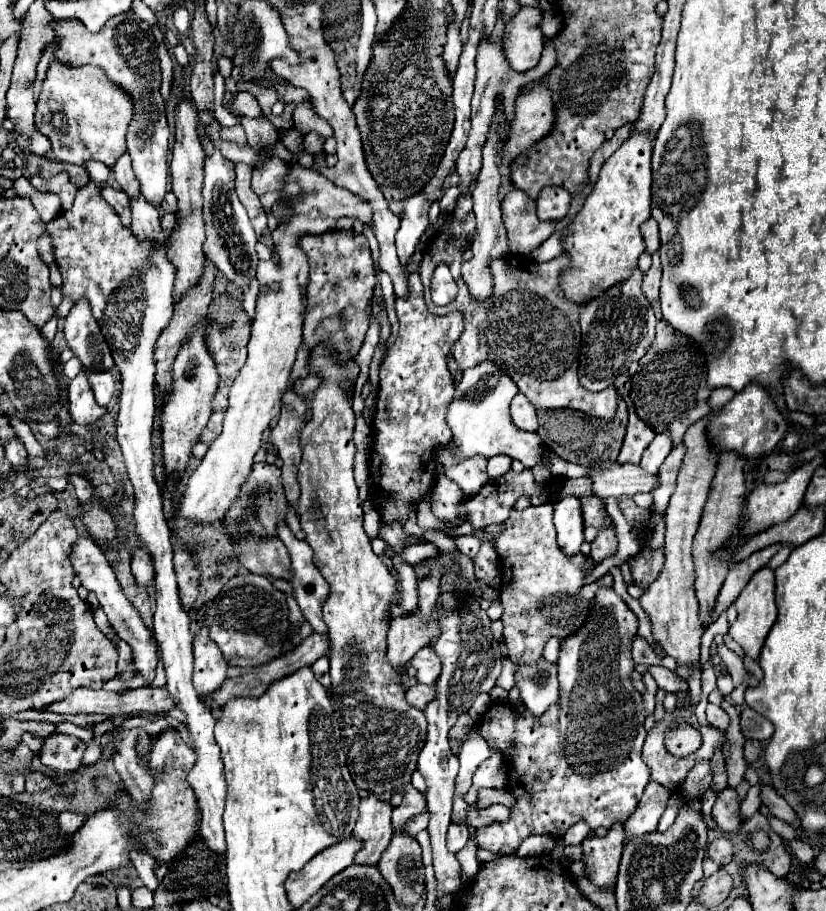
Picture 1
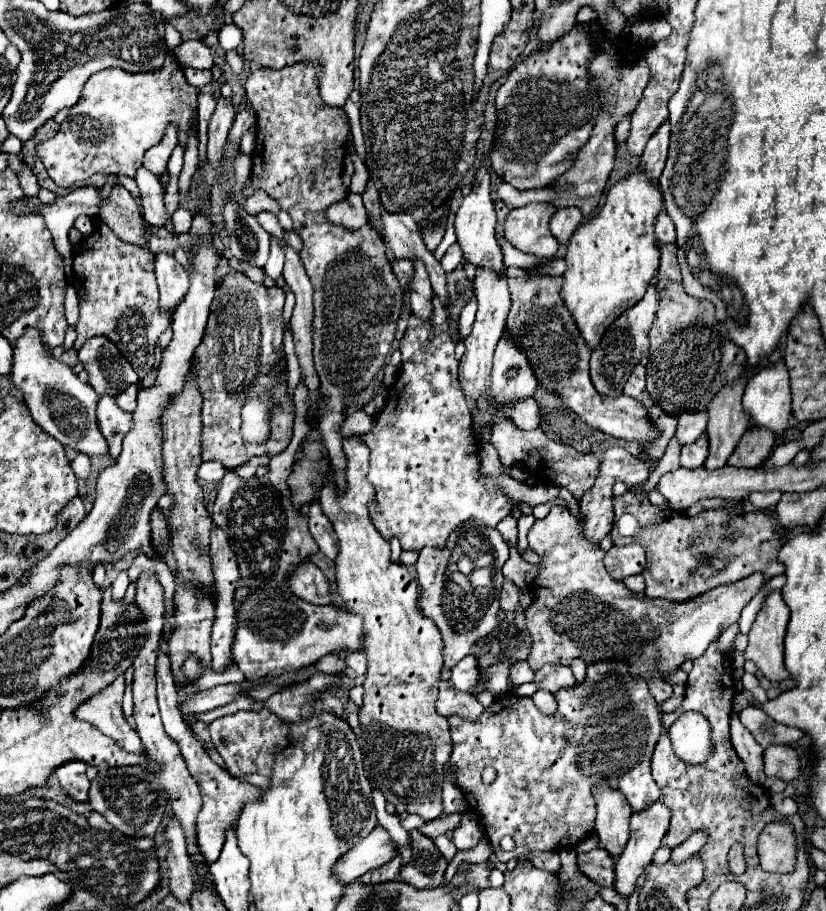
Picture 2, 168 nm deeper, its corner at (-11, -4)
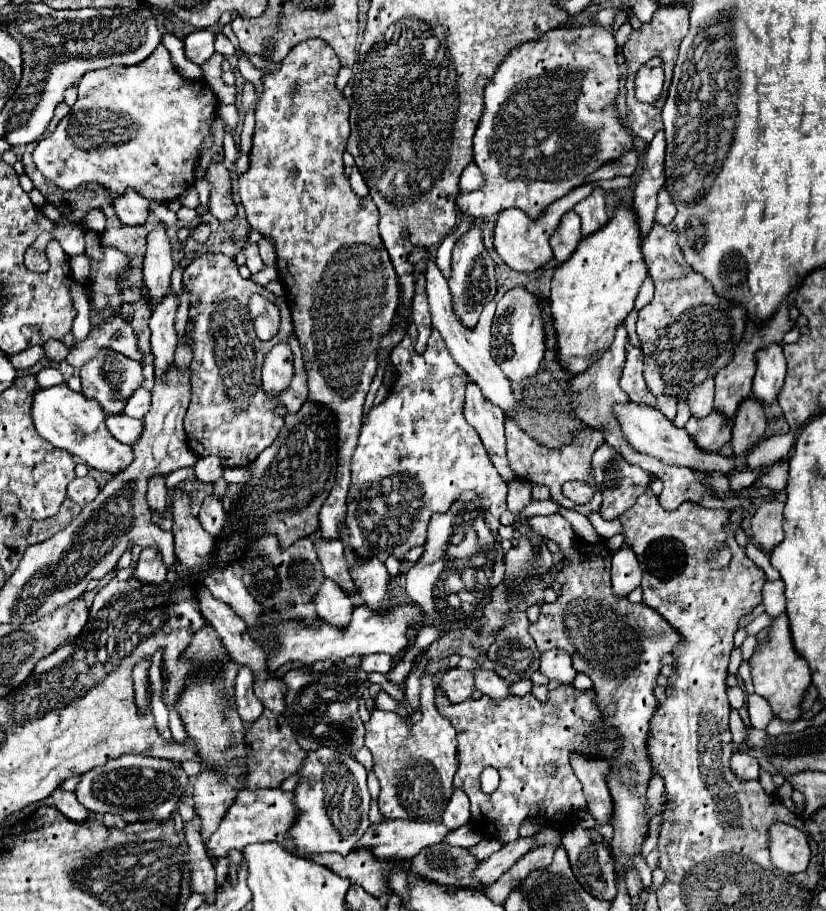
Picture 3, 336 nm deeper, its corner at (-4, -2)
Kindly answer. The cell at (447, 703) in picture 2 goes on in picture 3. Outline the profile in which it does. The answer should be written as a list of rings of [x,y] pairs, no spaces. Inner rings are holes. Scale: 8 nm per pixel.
[[[453,668],[453,670],[449,670],[449,672],[441,678],[439,688],[443,690],[443,694],[445,694],[453,704],[459,704],[459,702],[471,698],[471,694],[473,694],[473,676],[471,676],[471,672]]]

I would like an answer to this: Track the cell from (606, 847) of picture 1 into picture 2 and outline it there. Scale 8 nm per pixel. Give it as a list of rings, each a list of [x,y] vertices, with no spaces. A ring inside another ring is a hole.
[[[600,786],[594,788],[592,792],[598,808],[596,832],[600,836],[600,846],[604,846],[612,854],[612,858],[618,858],[630,836],[628,824],[630,824],[632,810],[624,794],[620,794],[616,788]]]

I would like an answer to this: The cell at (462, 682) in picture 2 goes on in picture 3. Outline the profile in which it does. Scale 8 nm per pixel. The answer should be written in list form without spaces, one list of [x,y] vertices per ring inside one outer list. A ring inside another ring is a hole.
[[[475,668],[473,670],[473,680],[475,680],[475,690],[491,696],[491,698],[505,698],[511,696],[509,684],[501,680],[493,670],[485,668]]]

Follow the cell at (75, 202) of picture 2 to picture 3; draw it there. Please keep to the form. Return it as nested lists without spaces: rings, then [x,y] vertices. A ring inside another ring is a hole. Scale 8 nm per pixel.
[[[131,188],[125,194],[119,194],[111,206],[123,224],[145,224],[147,222],[149,202]]]

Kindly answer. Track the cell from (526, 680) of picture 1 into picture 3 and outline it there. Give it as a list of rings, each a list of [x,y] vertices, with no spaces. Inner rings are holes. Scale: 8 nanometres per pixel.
[[[553,650],[553,652],[543,652],[541,654],[541,666],[539,672],[543,676],[547,676],[549,680],[559,680],[561,684],[571,684],[575,670],[571,666],[569,654],[561,652],[561,650]]]

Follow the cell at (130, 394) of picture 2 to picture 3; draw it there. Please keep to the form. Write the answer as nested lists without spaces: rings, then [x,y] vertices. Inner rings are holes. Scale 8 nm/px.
[[[143,382],[125,402],[123,414],[131,416],[131,418],[141,418],[145,416],[145,410],[149,410],[149,392],[151,392],[151,382]]]

